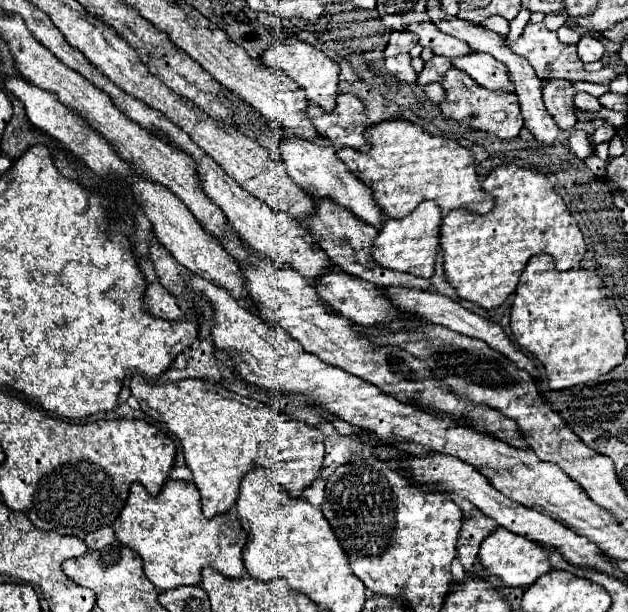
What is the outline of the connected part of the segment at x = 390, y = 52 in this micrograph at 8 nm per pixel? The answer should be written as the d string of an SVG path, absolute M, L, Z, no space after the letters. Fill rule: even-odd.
M392 32L390 40L384 48L384 58L390 58L390 56L402 54L402 52L410 52L416 46L416 42L418 42L416 36L408 34L408 32Z

